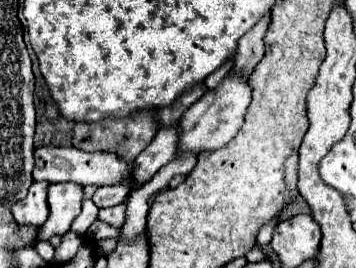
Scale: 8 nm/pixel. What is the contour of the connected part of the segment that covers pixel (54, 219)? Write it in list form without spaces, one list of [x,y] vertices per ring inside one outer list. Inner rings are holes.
[[[52,183],[48,187],[48,207],[50,215],[44,225],[40,225],[36,241],[50,241],[54,235],[64,235],[72,221],[80,213],[82,203],[82,187],[76,183]]]

